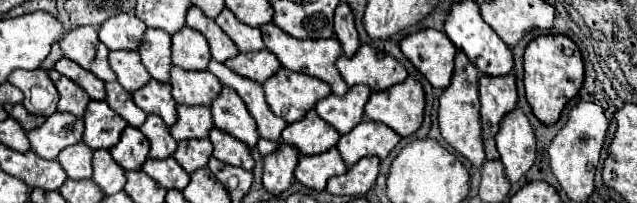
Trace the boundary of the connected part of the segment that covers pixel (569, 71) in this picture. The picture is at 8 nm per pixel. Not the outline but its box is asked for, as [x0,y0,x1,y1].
[524,34,584,124]

